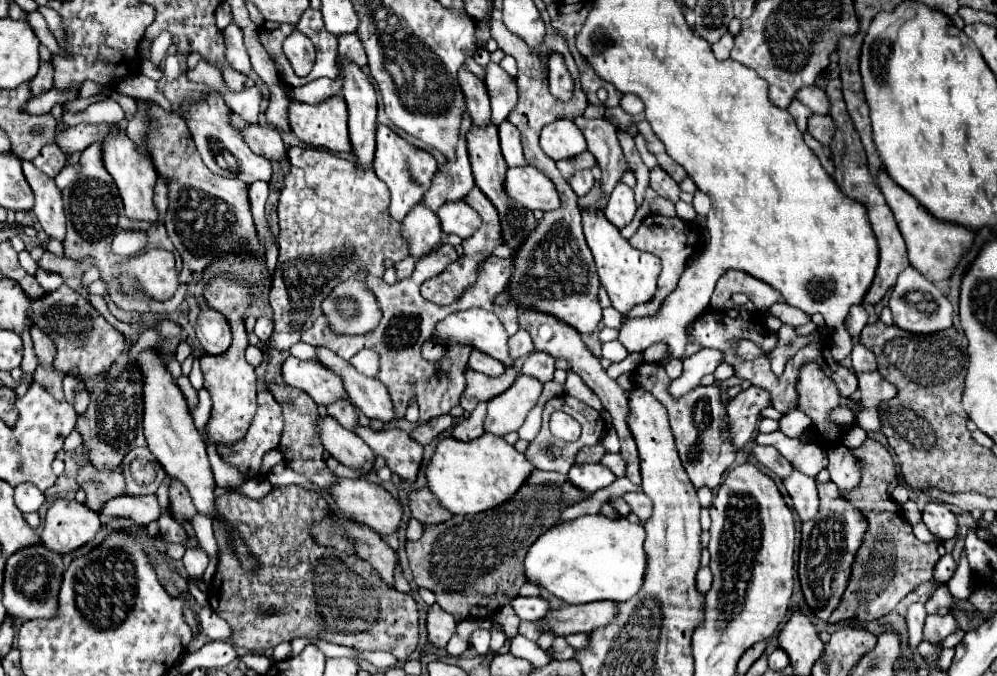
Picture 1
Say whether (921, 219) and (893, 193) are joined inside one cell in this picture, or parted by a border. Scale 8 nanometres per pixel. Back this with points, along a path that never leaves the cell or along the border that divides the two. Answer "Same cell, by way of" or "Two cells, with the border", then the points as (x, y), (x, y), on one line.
Same cell, by way of (903, 206)

